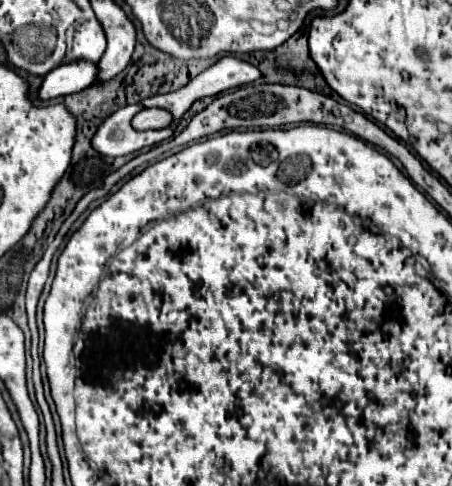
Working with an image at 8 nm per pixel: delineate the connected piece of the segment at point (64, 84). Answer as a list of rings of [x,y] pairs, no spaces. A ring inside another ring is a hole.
[[[74,61],[68,65],[56,67],[56,71],[50,71],[40,89],[38,99],[48,101],[56,97],[66,97],[72,93],[78,93],[86,87],[96,83],[96,65],[90,61]]]

